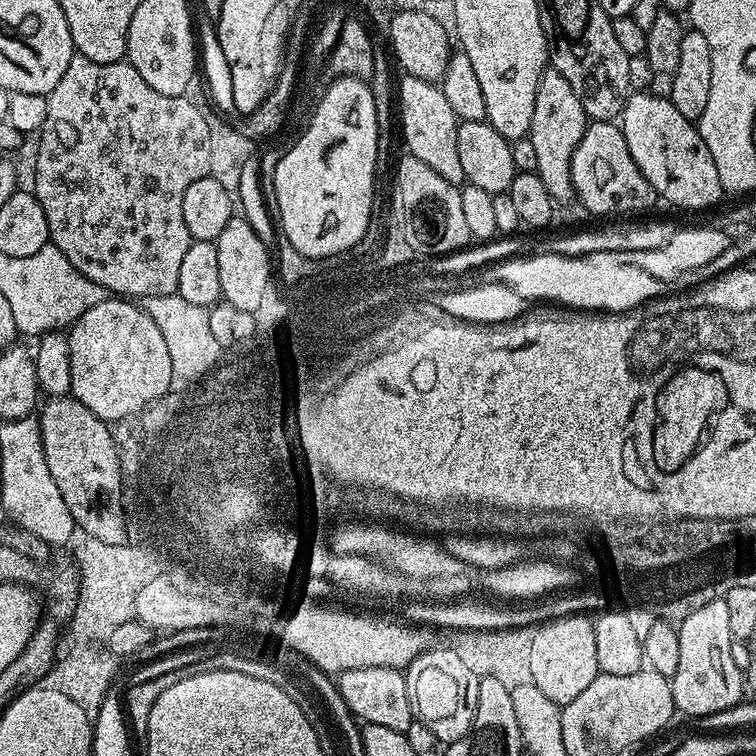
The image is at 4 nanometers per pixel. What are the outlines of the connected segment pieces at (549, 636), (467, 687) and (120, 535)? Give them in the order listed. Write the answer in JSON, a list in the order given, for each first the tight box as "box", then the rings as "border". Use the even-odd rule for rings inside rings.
[{"box":[530,616,601,706],"border":[[[560,616],[557,620],[545,619],[539,626],[533,627],[530,671],[533,679],[531,683],[538,686],[538,690],[542,690],[546,698],[550,698],[550,702],[563,706],[578,698],[578,694],[582,694],[582,690],[586,690],[586,686],[590,686],[590,682],[594,682],[594,678],[601,675],[598,666],[598,645],[594,642],[593,621],[584,616]]]},{"box":[406,646,480,744],"border":[[[452,646],[429,647],[416,656],[406,669],[406,694],[410,694],[413,717],[419,723],[430,726],[444,744],[453,744],[472,731],[474,710],[478,710],[479,681],[480,676],[462,662]]]},{"box":[38,394,129,543],"border":[[[71,394],[45,399],[38,419],[50,478],[54,478],[54,486],[58,486],[58,494],[62,494],[62,502],[66,502],[77,529],[102,542],[125,543],[129,530],[120,501],[120,458],[116,454],[116,441],[109,421],[86,410],[86,406]]]}]

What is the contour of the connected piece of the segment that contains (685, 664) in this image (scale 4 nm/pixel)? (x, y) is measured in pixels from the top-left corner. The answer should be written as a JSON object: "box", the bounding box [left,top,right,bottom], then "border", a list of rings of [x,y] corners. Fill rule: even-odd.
{"box":[670,598,745,718],"border":[[[722,598],[706,602],[679,624],[678,670],[670,677],[677,713],[685,712],[690,718],[717,714],[745,699],[744,674],[734,663],[732,641],[729,607]]]}

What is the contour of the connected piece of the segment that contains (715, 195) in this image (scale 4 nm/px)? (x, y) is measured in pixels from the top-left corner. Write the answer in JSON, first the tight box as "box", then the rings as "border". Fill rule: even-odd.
{"box":[622,90,724,208],"border":[[[648,90],[633,91],[624,102],[622,127],[638,170],[654,186],[661,201],[669,200],[676,208],[708,208],[719,202],[724,187],[718,182],[714,158],[710,158],[706,142],[702,142],[699,127],[682,118],[671,100]]]}

